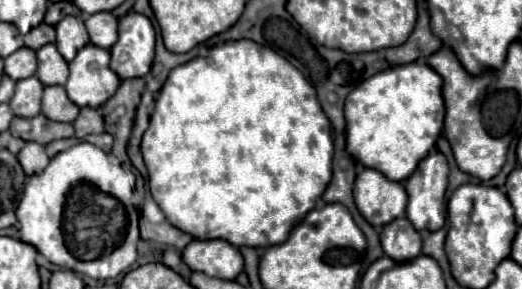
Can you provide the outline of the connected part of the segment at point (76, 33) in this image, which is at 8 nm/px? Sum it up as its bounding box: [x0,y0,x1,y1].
[55,17,89,61]

